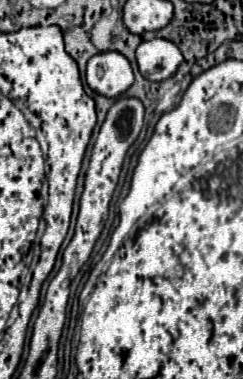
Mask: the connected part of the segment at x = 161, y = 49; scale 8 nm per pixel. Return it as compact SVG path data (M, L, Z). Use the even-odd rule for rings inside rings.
M152 38L144 40L136 48L136 60L142 76L158 82L170 78L178 70L182 62L182 52L174 42L166 38Z

